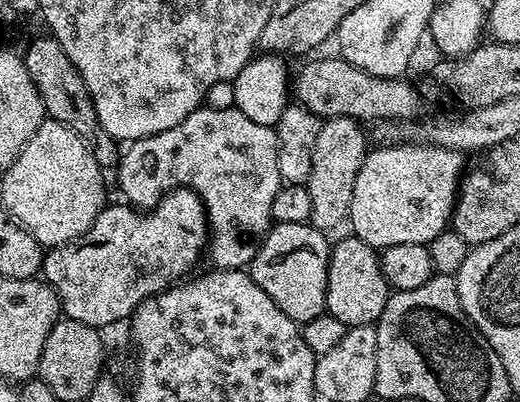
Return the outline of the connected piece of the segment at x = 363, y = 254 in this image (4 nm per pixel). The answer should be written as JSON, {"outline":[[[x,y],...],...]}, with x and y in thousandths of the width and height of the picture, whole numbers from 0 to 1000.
{"outline":[[[667,585],[637,612],[627,704],[627,776],[642,784],[663,813],[721,808],[750,736],[746,697],[735,684],[725,622],[713,619],[681,585]]]}

